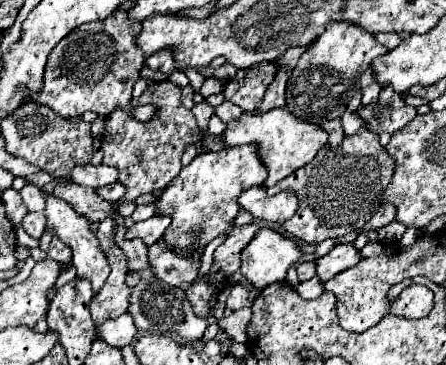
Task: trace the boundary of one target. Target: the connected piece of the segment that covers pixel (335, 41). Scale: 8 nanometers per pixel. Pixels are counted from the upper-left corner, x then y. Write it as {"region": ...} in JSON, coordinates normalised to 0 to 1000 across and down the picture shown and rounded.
{"region":[[[744,58],[722,101],[709,101],[691,123],[668,178],[655,189],[641,233],[641,299],[659,321],[704,342],[762,326],[776,304],[803,304],[812,277],[803,216],[830,184],[834,162],[861,151],[865,140],[870,134],[812,74],[780,58]]]}

